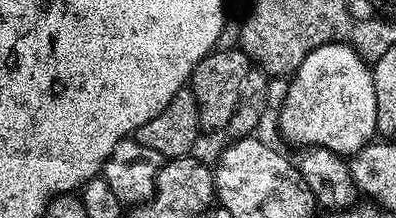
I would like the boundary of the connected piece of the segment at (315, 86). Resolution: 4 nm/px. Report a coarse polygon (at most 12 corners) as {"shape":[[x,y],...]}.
{"shape":[[310,51],[279,109],[296,147],[353,155],[377,136],[369,62]]}

